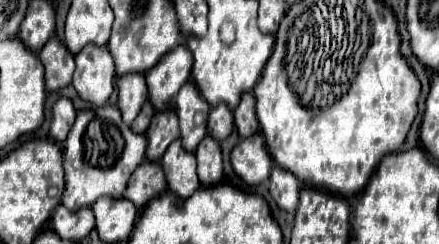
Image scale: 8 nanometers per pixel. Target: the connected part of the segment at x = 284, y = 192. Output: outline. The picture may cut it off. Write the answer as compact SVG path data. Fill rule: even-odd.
M272 167L270 175L270 195L284 211L296 211L298 207L298 193L302 183L292 175L292 171L284 171L280 167Z

